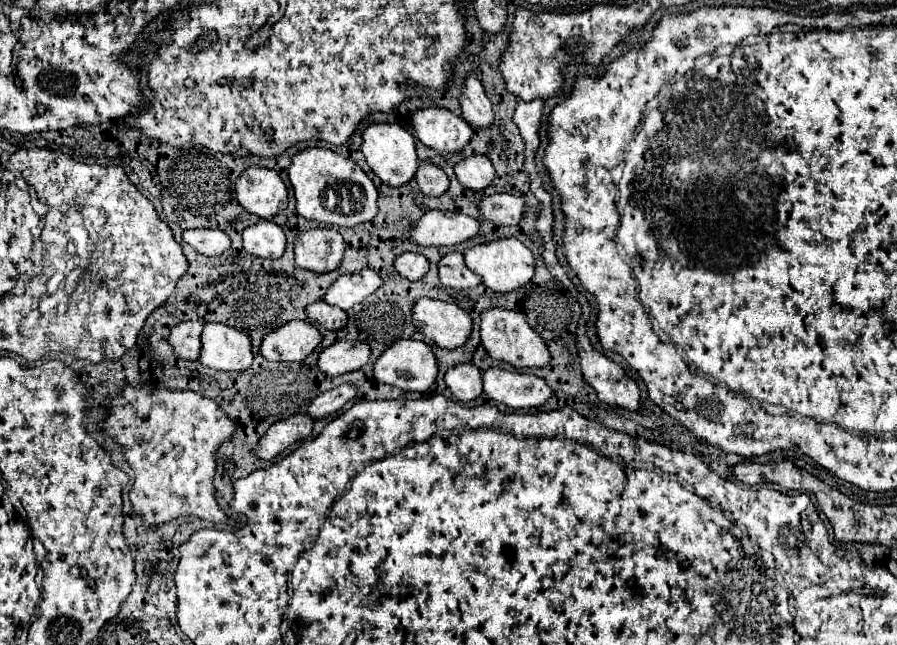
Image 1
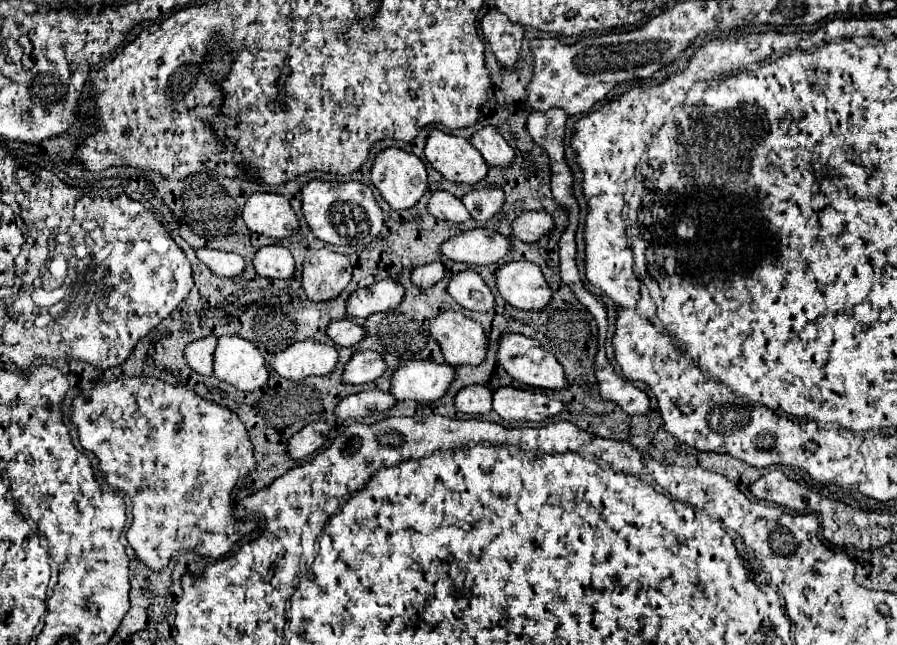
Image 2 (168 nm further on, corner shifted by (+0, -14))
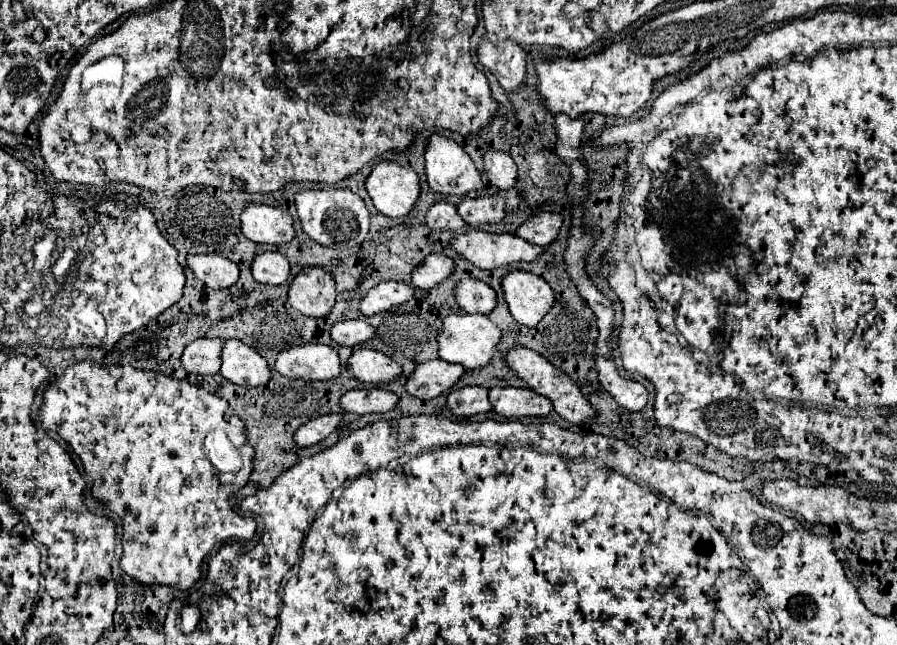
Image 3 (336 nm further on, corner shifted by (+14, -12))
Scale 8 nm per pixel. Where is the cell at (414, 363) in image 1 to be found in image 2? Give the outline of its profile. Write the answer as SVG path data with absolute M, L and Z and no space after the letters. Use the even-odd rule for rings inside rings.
M409 360L399 370L395 370L391 380L391 394L397 400L435 402L445 396L453 380L455 368L449 364Z

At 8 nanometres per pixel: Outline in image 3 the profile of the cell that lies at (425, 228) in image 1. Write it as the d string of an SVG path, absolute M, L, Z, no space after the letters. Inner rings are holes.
M471 230L455 236L449 242L451 250L469 260L477 268L499 268L511 262L531 260L543 250L541 246L533 246L527 240L521 240L513 234L493 234L485 230Z

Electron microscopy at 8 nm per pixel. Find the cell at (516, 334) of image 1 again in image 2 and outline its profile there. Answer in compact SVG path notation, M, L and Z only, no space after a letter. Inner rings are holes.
M503 334L497 350L499 364L509 372L509 376L523 384L545 390L565 390L567 380L563 366L551 354L545 354L541 362L535 362L531 354L537 346L539 342L535 338L527 338L523 334Z

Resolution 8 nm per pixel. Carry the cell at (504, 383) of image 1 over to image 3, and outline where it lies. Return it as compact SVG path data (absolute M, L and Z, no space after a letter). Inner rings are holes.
M491 388L489 402L493 410L505 418L547 416L553 410L547 398L529 388Z

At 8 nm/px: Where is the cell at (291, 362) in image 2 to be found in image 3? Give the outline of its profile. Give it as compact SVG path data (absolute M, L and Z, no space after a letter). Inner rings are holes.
M309 342L281 350L275 360L275 370L287 378L331 380L341 372L341 366L335 348Z

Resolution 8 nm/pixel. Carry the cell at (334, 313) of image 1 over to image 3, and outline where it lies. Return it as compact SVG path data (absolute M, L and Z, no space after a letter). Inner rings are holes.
M345 320L333 324L331 340L339 346L357 346L367 342L373 336L373 332L373 326L369 326L365 320Z

